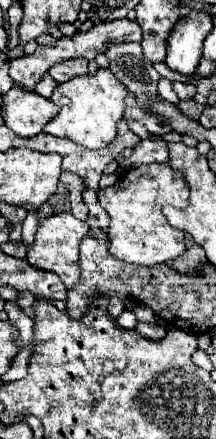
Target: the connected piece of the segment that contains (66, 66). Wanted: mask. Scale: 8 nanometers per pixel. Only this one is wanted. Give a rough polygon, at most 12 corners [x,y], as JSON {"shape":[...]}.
{"shape":[[67,59],[55,65],[49,75],[65,83],[87,75],[87,61]]}

